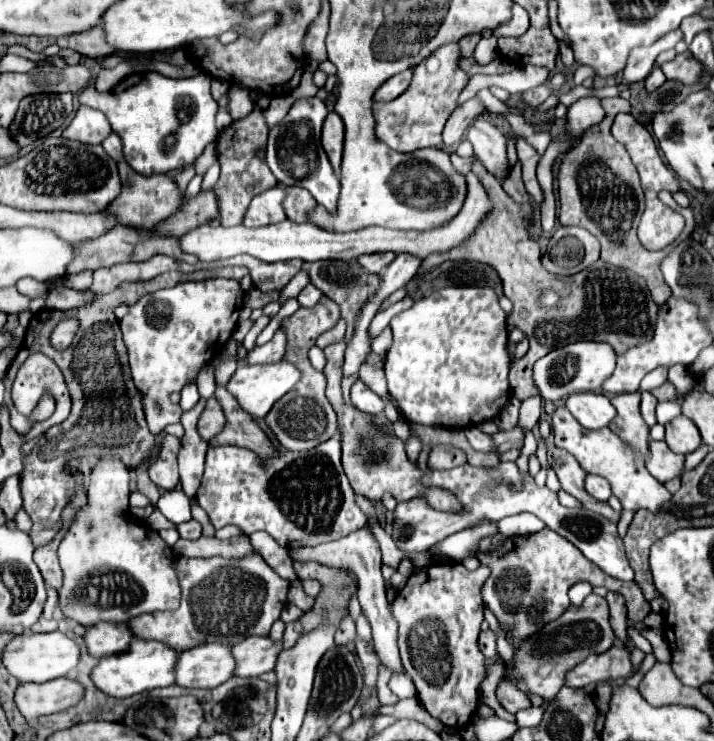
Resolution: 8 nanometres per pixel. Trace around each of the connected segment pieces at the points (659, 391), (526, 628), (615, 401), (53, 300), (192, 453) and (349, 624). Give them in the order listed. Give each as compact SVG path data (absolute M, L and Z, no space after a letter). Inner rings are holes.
M667 380L661 388L655 388L655 390L653 390L653 396L655 396L657 400L675 400L677 392L675 392L673 384Z
M549 528L527 534L527 536L511 536L501 542L491 552L479 552L479 562L489 566L491 576L483 584L483 602L497 616L497 620L507 622L515 636L527 636L527 632L539 630L545 622L559 618L570 607L568 590L577 582L589 582L591 586L605 586L621 594L627 602L629 624L637 626L651 612L649 602L639 592L635 582L611 580L605 572L601 572L595 564L591 564L571 542L563 540L563 536L551 532Z
M629 392L629 394L615 394L611 398L611 404L617 408L615 420L611 420L609 428L621 436L621 440L627 440L637 452L647 454L649 444L649 426L641 418L639 412L641 394Z
M59 284L59 286L49 290L49 294L45 298L45 306L51 308L51 310L69 310L69 308L75 308L75 306L85 306L91 300L95 300L95 296L87 298L87 296L81 296L81 292L69 290L67 286Z
M201 400L191 412L185 412L181 420L185 428L185 436L181 438L177 460L179 460L181 488L189 498L195 496L199 488L199 480L203 476L203 466L205 466L205 452L209 448L209 442L203 440L201 434L197 432L197 422L199 422L201 412L205 410L205 402L207 400Z
M347 612L347 616L341 620L339 630L337 630L337 634L335 634L335 644L337 644L337 646L341 646L341 644L349 646L351 640L355 640L355 622L353 622L351 614Z

